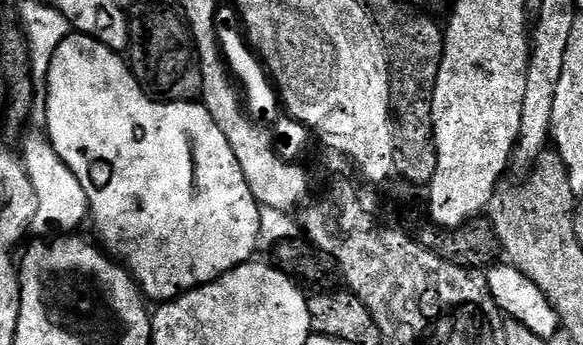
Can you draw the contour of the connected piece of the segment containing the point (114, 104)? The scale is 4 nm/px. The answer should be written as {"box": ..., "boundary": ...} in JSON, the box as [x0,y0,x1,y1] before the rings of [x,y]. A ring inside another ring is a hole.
{"box":[46,33,261,301],"boundary":[[[72,33],[53,53],[53,61],[49,65],[47,74],[47,131],[46,138],[51,140],[51,148],[73,169],[73,177],[81,181],[81,189],[85,189],[85,197],[89,208],[90,218],[95,219],[99,231],[111,243],[119,246],[124,255],[126,266],[135,277],[136,283],[151,301],[166,301],[184,295],[195,287],[204,287],[206,283],[213,283],[225,273],[243,263],[252,262],[254,251],[259,247],[259,226],[261,225],[260,206],[253,197],[249,185],[245,181],[245,173],[241,173],[241,165],[237,165],[237,157],[233,157],[233,149],[229,149],[229,141],[225,141],[225,133],[217,129],[217,121],[204,107],[202,102],[188,101],[185,103],[165,103],[156,101],[140,87],[131,72],[128,60],[120,52],[110,51],[104,43],[99,43],[89,35]]]}

